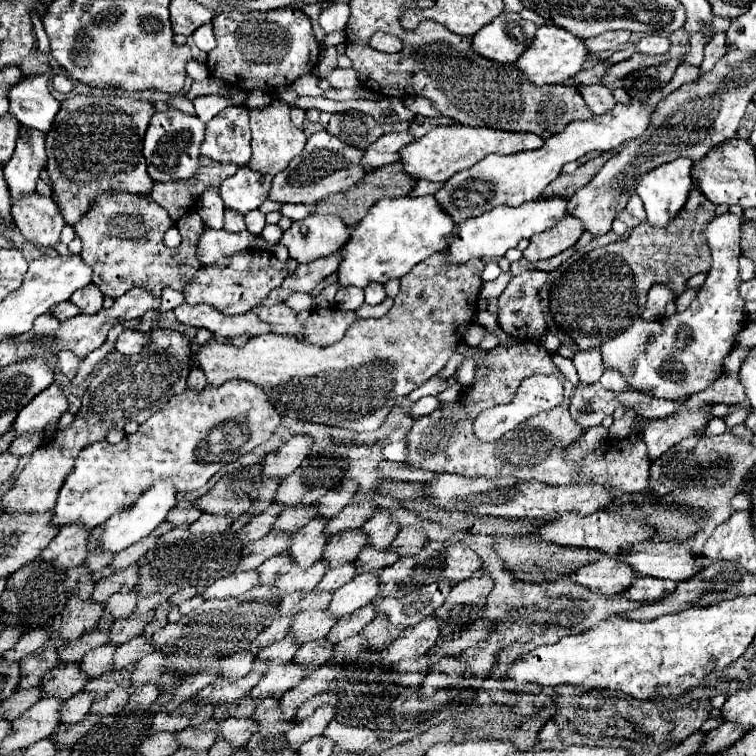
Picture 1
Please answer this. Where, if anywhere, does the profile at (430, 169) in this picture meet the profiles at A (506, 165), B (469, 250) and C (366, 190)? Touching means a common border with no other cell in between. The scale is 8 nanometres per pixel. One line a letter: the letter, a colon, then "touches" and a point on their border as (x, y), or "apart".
A: touches (492, 153)
B: apart
C: touches (406, 172)

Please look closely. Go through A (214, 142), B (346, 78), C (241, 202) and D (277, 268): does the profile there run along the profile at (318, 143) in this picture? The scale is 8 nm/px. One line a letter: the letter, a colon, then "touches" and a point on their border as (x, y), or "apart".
A: apart
B: apart
C: touches (270, 186)
D: apart

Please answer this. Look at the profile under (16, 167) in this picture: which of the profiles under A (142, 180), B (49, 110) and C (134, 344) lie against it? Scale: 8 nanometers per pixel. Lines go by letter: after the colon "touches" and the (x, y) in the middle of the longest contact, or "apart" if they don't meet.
A: touches (45, 149)
B: touches (37, 130)
C: apart

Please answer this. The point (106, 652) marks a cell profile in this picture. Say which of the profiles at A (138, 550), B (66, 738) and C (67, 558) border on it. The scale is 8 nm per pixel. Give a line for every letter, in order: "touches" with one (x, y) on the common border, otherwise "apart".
A: apart
B: apart
C: apart

